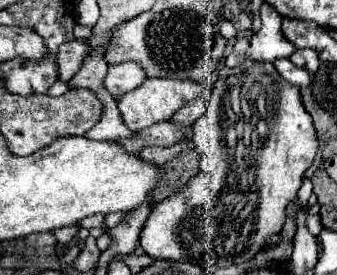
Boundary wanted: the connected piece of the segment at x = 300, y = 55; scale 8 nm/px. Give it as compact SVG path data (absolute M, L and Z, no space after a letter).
M297 49L289 59L293 61L293 65L309 71L311 75L315 75L321 65L321 61L319 61L317 53L313 53L313 49Z

